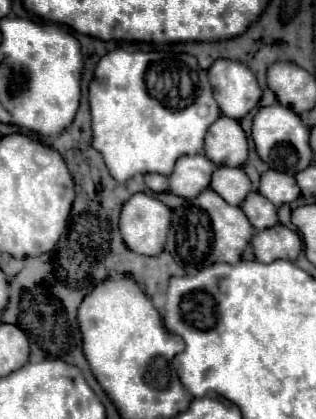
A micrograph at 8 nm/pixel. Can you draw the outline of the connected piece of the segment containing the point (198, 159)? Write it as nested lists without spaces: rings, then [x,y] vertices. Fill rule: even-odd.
[[[204,154],[178,158],[174,172],[170,174],[170,192],[182,198],[196,198],[208,188],[214,164]]]

